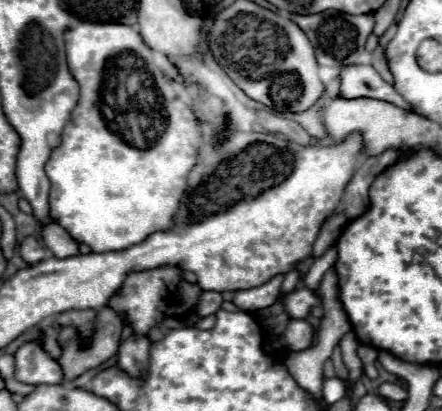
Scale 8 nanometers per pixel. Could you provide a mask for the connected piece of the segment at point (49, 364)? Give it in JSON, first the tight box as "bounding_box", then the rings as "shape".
{"bounding_box":[16,342,64,384],"shape":[[[24,342],[16,350],[16,360],[20,360],[20,372],[16,370],[16,380],[24,384],[62,384],[64,372],[60,364],[42,348],[40,342]]]}

